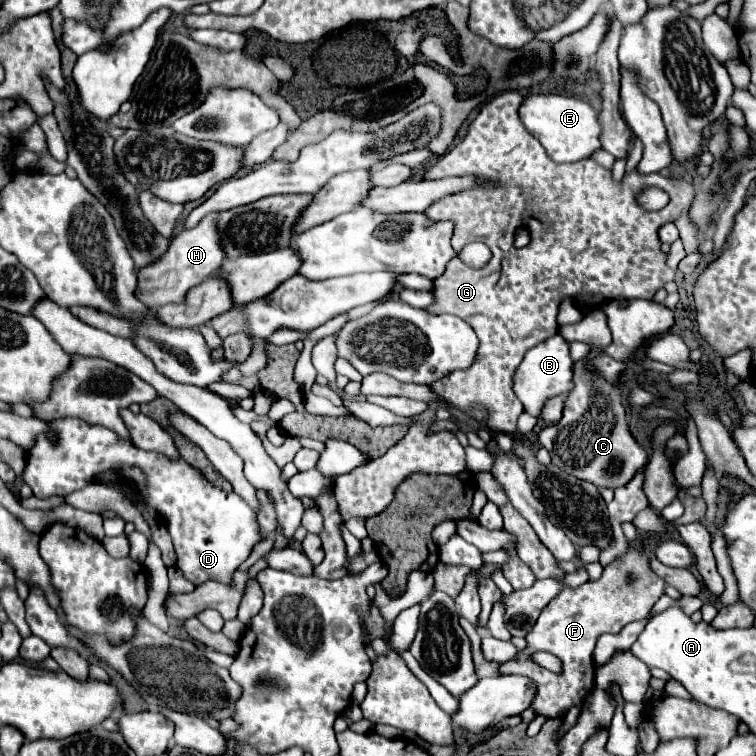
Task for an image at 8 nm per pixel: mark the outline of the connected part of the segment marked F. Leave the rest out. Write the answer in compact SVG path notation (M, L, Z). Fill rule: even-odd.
M647 536L641 544L629 544L625 556L615 560L603 570L603 576L597 582L585 582L579 588L563 586L563 590L541 610L541 616L533 630L527 634L527 650L519 652L513 660L501 666L503 674L521 674L531 678L537 684L537 696L533 706L537 714L547 718L563 716L563 710L569 706L581 704L583 696L593 688L593 648L601 634L617 634L629 622L647 618L653 604L661 598L665 582L649 568L647 550L655 550L661 538ZM629 572L637 576L637 580L629 580ZM537 650L545 650L561 658L563 674L553 674L535 662L531 662L531 654Z

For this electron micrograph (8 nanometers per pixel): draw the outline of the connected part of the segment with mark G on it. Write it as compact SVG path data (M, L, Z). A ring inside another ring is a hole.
M507 90L507 92L501 92L501 94L493 96L487 104L483 104L483 108L481 108L481 112L477 114L477 118L469 124L467 136L465 136L453 150L445 152L445 154L429 168L429 172L425 174L427 180L437 180L437 178L445 178L445 176L467 176L467 174L477 174L477 176L487 176L487 178L499 180L499 184L503 184L503 186L497 186L497 188L475 188L475 190L469 190L469 192L461 192L461 194L457 194L457 196L447 196L447 198L435 202L429 210L425 210L425 214L427 214L431 220L453 220L453 222L455 222L455 234L453 234L451 244L453 244L453 250L455 250L457 254L459 254L459 252L463 250L463 246L469 244L469 242L483 242L483 244L489 246L489 250L491 250L491 254L493 254L491 260L489 260L483 268L471 268L471 266L463 264L459 256L451 258L451 262L447 264L445 274L439 276L439 278L435 280L435 286L433 286L433 294L435 294L435 300L437 300L437 302L435 302L433 306L429 306L427 310L433 312L433 314L445 314L445 312L447 312L447 314L459 316L461 320L465 320L465 322L477 332L477 338L479 338L479 342L481 342L475 364L473 364L469 370L455 370L455 372L451 372L451 374L447 374L445 378L437 380L437 382L433 384L433 390L439 392L439 394L449 394L449 402L455 402L455 404L459 406L459 409L466 415L473 418L482 426L486 426L497 432L517 432L517 418L523 414L523 404L519 402L519 398L517 398L515 392L513 392L513 374L515 374L517 366L521 364L521 360L523 360L523 356L525 356L525 352L527 352L529 348L533 348L533 346L545 342L547 338L551 338L551 336L555 336L555 334L559 332L557 308L559 308L559 304L561 304L561 300L563 300L565 296L575 298L577 304L583 304L587 310L591 310L591 308L599 306L601 302L607 302L607 300L613 300L613 298L653 298L655 292L657 292L659 288L663 288L667 282L671 282L671 280L675 278L675 270L667 266L667 254L661 250L661 242L659 242L657 230L659 230L665 222L673 222L685 208L689 208L691 202L693 202L693 194L695 194L693 186L687 184L685 180L667 180L667 178L661 176L661 174L639 176L635 170L633 170L631 174L627 174L627 176L623 178L623 182L617 184L617 182L611 178L611 172L605 170L603 166L599 166L599 164L597 164L595 160L591 160L591 158L581 160L581 162L577 162L577 164L557 164L557 162L553 162L553 160L545 154L545 148L541 146L541 142L539 142L537 138L533 138L533 136L527 132L527 128L521 124L519 108L521 108L521 100L523 100L523 98L525 98L525 96L523 96L519 90ZM647 186L655 186L655 188L665 190L665 192L669 194L669 198L671 198L669 204L667 204L665 208L661 208L661 210L655 210L655 212L649 212L649 210L641 208L639 202L637 202L637 194L639 194L643 188L647 188ZM519 226L527 226L527 230L531 232L531 244L529 244L527 248L521 248L521 250L513 246L513 236L515 236L515 230L517 230Z

